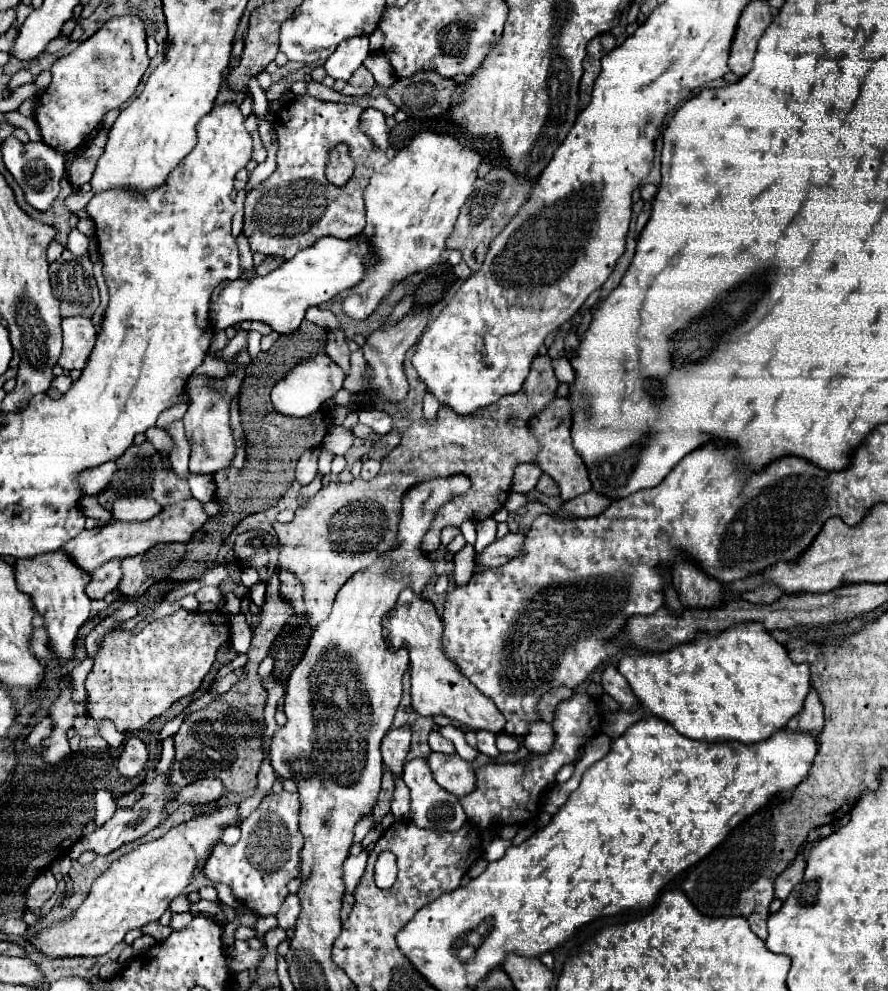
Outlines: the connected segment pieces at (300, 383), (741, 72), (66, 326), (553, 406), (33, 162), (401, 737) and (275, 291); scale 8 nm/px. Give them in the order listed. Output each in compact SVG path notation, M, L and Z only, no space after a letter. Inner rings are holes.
M314 353L308 359L302 359L274 385L272 403L282 415L308 417L332 401L332 397L342 389L344 379L344 371L326 353Z
M768 1L748 3L742 19L738 23L738 31L734 37L734 47L730 51L730 71L738 77L744 77L752 69L752 59L758 47L760 37L772 23L772 9Z
M68 317L62 319L62 329L64 329L64 347L58 365L68 371L84 369L96 341L96 329L92 319Z
M554 399L552 403L548 403L530 423L534 437L540 443L540 451L534 457L534 463L548 473L560 489L560 499L568 501L574 499L586 491L590 491L590 481L588 481L588 471L582 463L582 459L578 457L578 453L572 449L572 439L570 439L570 403L568 399Z
M8 137L2 143L2 155L8 171L16 179L16 183L22 187L26 201L38 209L38 211L50 211L58 193L60 193L60 179L66 171L66 159L62 153L54 151L52 147L46 147L46 143L22 143L16 137Z
M400 727L400 729L392 729L382 739L382 763L394 777L402 775L404 759L410 749L410 735L412 731L408 727Z
M364 235L354 239L322 237L308 249L296 253L268 275L254 275L250 279L222 281L210 299L210 325L214 329L234 327L242 321L264 321L272 331L290 335L298 331L304 313L312 305L320 305L360 283L370 269L374 257Z

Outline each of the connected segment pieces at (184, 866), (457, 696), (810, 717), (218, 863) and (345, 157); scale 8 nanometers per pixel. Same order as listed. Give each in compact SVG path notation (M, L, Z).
M232 803L202 819L190 819L172 827L164 837L136 847L94 879L88 897L72 915L52 923L40 933L24 935L24 939L50 959L106 955L114 945L122 943L130 929L140 929L146 923L160 919L172 899L188 887L198 863L204 861L208 851L222 839L224 825L238 825L238 805Z
M404 589L394 609L382 621L390 651L406 649L410 655L410 677L412 677L412 709L422 717L446 715L472 731L490 731L494 735L504 731L506 719L464 675L454 671L454 663L446 663L442 655L442 621L434 605L412 589Z
M812 689L808 693L808 697L806 697L804 709L794 719L790 719L786 729L788 731L810 733L810 735L814 735L818 739L820 733L822 733L822 727L824 727L824 709L822 709L822 703L818 699L818 693Z
M270 793L262 803L250 813L248 819L240 823L242 837L236 845L218 843L210 855L204 873L208 879L224 883L232 889L238 901L242 901L254 913L266 917L276 915L284 899L288 897L286 883L296 877L300 863L300 849L304 837L298 827L300 819L300 799L298 793Z
M338 143L330 155L328 155L328 163L326 163L326 179L332 185L344 187L350 179L355 168L354 161L349 155L348 145Z

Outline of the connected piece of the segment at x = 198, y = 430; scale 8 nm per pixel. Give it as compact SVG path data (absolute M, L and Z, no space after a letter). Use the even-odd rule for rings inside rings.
M238 369L226 379L212 379L208 375L192 375L188 381L190 387L190 407L184 415L184 427L186 427L186 437L192 447L190 455L190 473L194 475L214 475L222 469L228 469L232 465L232 459L236 455L236 441L230 431L228 423L228 403L230 397L240 391L240 381L244 377L244 369ZM208 381L214 381L210 387Z

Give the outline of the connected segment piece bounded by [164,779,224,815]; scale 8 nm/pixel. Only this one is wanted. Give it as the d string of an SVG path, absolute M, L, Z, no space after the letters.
M200 779L196 783L190 783L190 785L186 785L184 789L178 791L178 795L176 795L178 799L174 799L166 807L164 813L172 815L178 809L178 805L182 805L182 803L200 803L200 805L212 803L222 795L222 789L224 789L224 785L222 785L220 779Z

